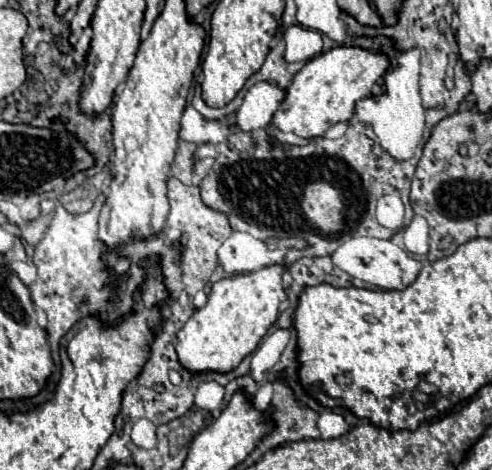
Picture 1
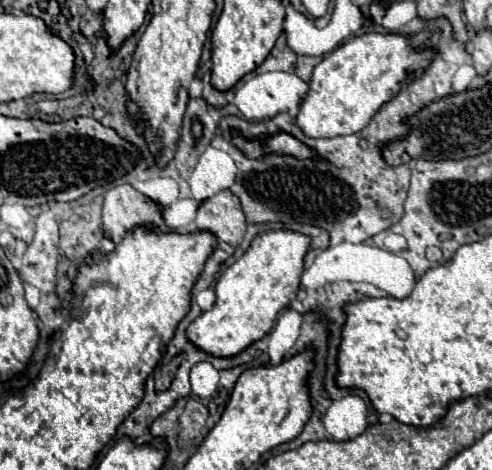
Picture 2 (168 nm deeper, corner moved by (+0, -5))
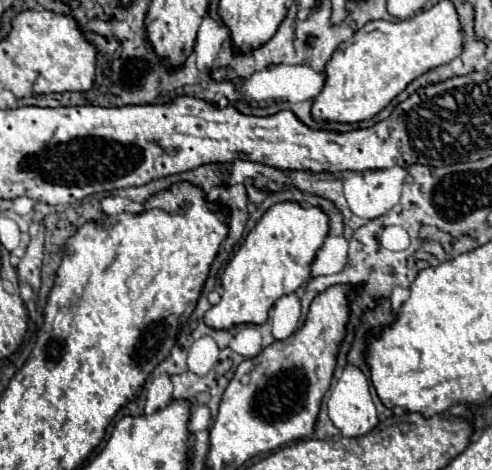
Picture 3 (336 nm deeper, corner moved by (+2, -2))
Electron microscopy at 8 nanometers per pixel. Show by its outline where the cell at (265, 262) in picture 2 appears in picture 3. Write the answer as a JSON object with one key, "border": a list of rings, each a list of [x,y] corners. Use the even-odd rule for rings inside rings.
{"border":[[[297,203],[273,205],[261,217],[259,225],[255,225],[249,231],[243,245],[239,247],[239,251],[233,255],[233,259],[225,267],[221,275],[221,301],[205,313],[203,317],[205,325],[213,329],[231,329],[241,323],[255,323],[255,325],[265,323],[269,317],[269,309],[279,297],[297,291],[301,285],[305,285],[311,279],[311,261],[315,257],[315,251],[323,245],[327,231],[329,231],[329,219],[317,207],[301,207]]]}

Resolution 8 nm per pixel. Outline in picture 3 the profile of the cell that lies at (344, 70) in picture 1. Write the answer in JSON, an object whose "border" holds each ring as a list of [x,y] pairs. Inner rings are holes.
{"border":[[[439,1],[431,9],[425,9],[405,21],[369,21],[351,39],[343,41],[327,61],[325,87],[315,97],[311,115],[315,121],[329,121],[329,123],[369,121],[383,107],[387,107],[413,79],[417,79],[429,69],[435,69],[455,59],[461,53],[461,43],[463,43],[463,35],[461,35],[459,19],[453,3],[449,1]]]}

